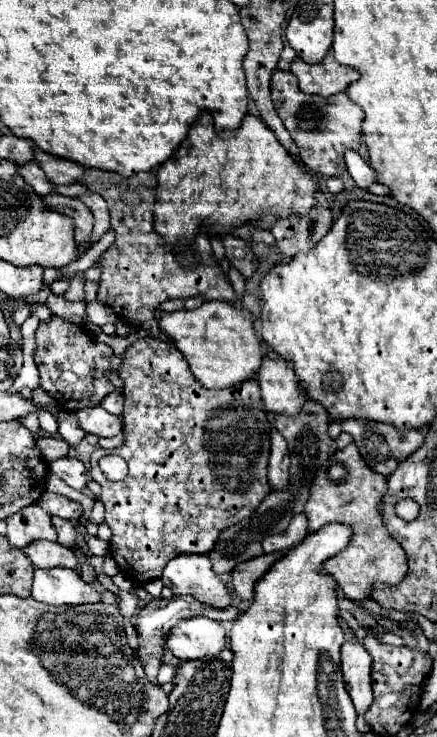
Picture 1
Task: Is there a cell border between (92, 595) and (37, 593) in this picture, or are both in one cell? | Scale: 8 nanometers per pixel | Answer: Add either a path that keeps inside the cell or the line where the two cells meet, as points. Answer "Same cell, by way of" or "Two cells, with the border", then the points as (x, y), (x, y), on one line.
Same cell, by way of (87, 598)

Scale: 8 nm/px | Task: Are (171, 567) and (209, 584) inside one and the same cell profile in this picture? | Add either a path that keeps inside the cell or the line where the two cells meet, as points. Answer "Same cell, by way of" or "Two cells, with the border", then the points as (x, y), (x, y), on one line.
Same cell, by way of (185, 569)

